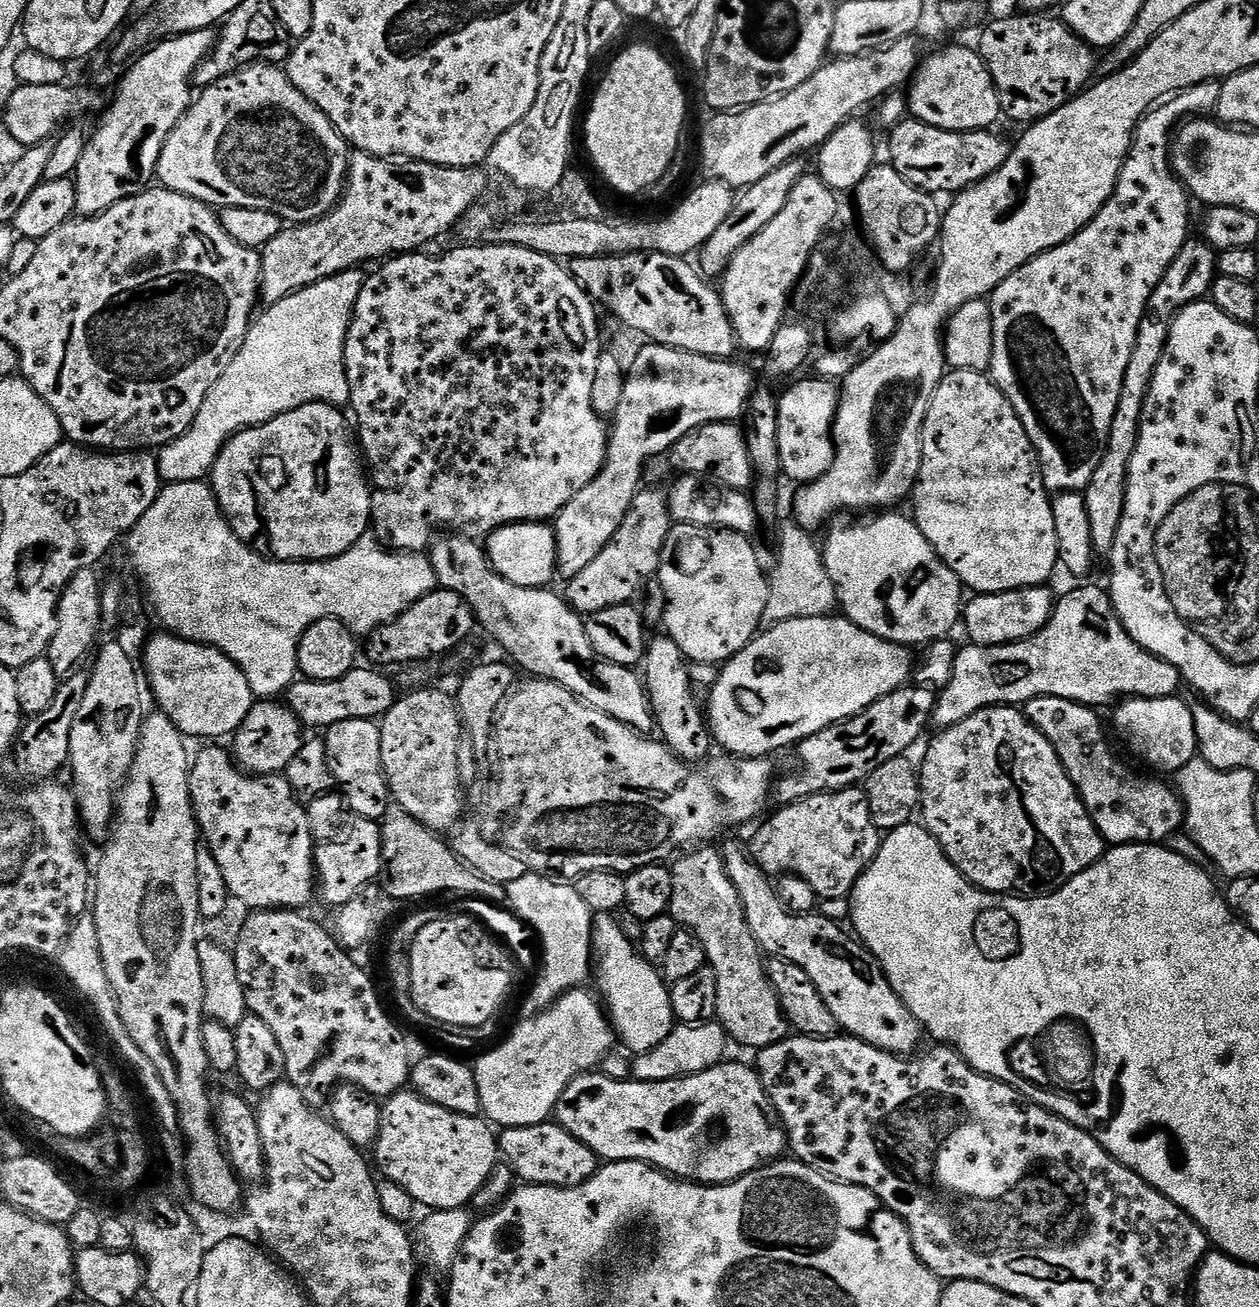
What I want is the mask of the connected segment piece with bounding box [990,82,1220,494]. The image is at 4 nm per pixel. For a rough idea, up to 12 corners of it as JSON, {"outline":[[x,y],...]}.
{"outline":[[1149,108],[1116,193],[992,291],[990,375],[1049,493],[1104,457],[1148,299],[1190,239]]}

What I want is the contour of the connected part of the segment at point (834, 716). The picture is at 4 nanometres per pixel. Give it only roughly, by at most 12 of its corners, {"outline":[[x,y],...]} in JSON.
{"outline":[[840,614],[755,635],[707,693],[725,753],[771,757],[914,676]]}

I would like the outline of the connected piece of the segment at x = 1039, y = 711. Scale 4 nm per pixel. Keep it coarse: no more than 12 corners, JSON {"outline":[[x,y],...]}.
{"outline":[[1023,705],[1109,845],[1160,844],[1184,822],[1171,783],[1116,757],[1095,707]]}

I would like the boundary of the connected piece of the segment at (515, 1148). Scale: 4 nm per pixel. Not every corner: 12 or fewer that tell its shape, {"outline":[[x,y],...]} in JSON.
{"outline":[[555,1122],[503,1129],[523,1183],[585,1184],[596,1152]]}

